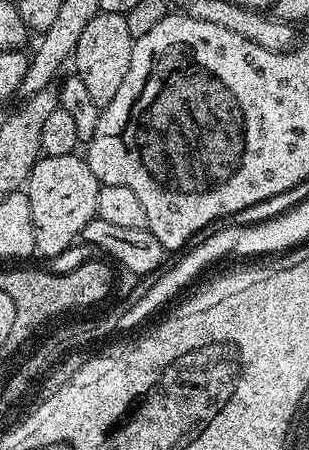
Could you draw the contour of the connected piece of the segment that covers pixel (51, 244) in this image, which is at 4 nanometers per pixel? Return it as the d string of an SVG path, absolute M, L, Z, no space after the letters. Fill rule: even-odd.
M74 153L63 157L50 155L39 158L30 171L27 194L31 201L31 221L35 225L35 252L45 259L61 255L74 242L80 240L83 229L97 213L99 189L95 173L88 162Z

